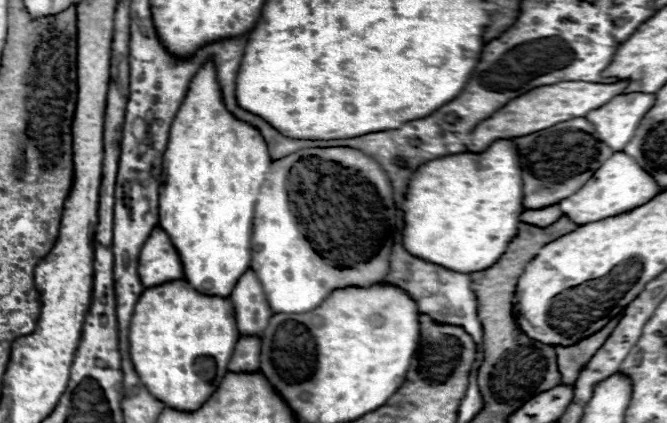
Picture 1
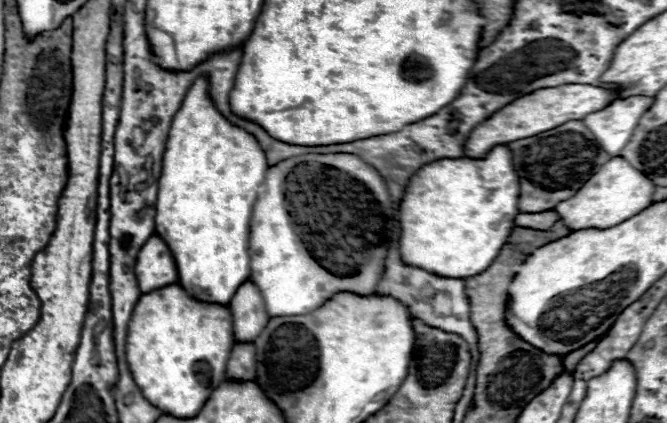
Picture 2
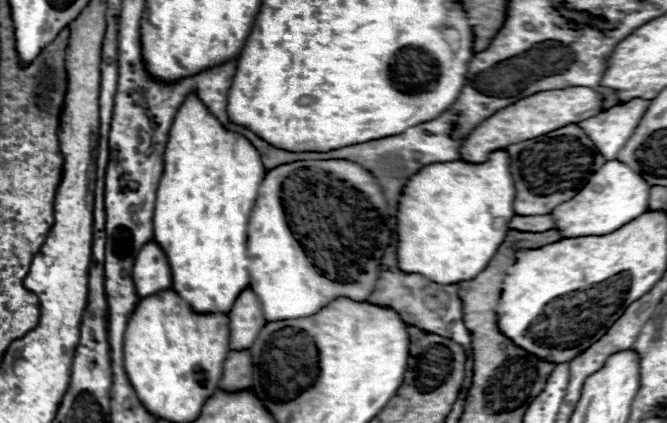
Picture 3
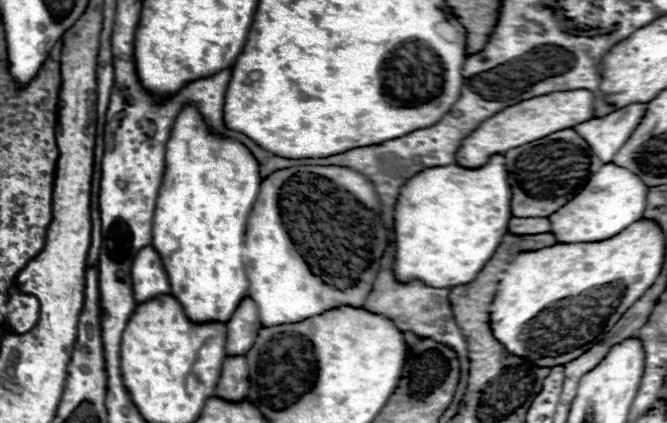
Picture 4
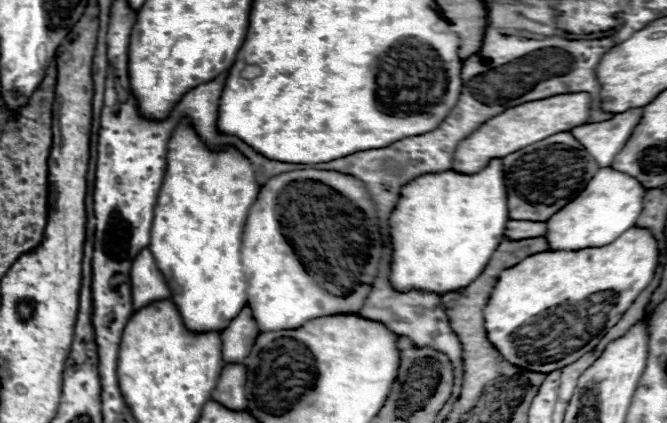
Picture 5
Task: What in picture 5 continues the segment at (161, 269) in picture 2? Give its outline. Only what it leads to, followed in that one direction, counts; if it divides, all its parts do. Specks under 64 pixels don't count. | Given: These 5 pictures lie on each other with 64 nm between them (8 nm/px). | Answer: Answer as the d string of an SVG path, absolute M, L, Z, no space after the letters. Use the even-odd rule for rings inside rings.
M144 248L144 252L140 252L140 256L136 256L132 262L132 300L136 304L136 310L164 298L170 298L168 284L158 270L152 252Z

